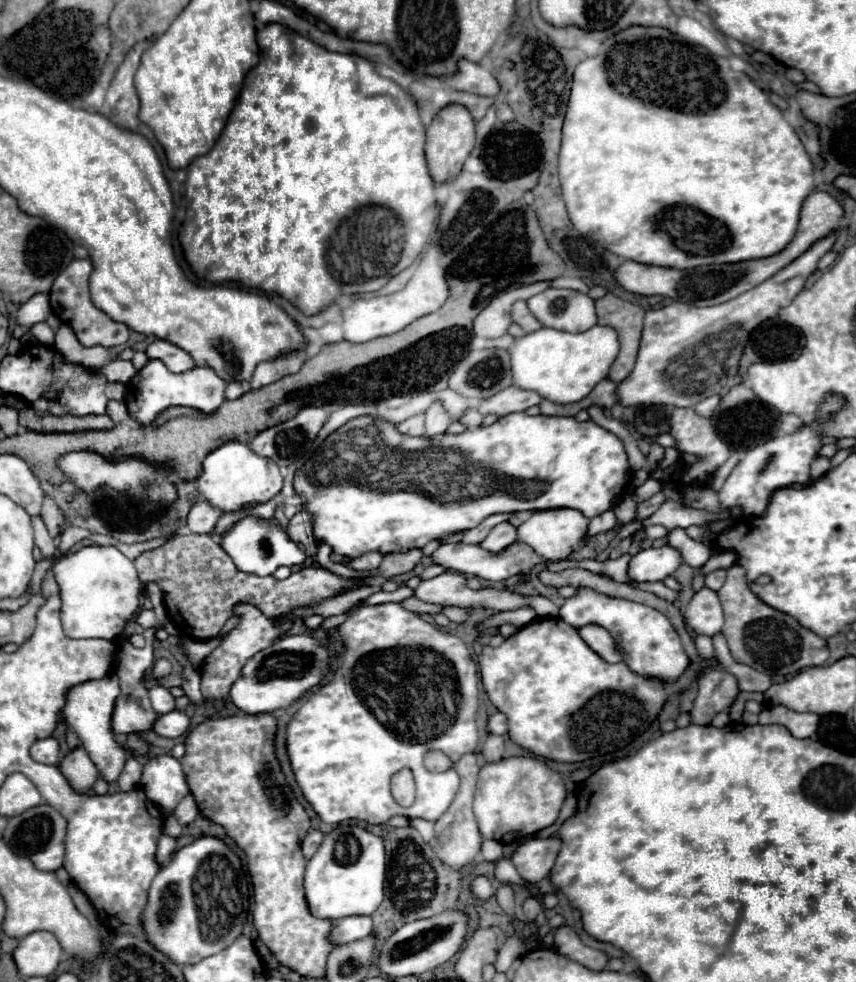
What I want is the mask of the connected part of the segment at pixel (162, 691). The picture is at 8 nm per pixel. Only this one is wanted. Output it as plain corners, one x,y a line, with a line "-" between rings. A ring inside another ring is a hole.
154,684
150,688
150,700
152,700
152,708
158,714
168,714
174,710
174,696
170,694
170,690
162,684

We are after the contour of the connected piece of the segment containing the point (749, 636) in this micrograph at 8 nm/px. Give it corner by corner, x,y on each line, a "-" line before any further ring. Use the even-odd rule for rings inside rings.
738,564
728,568
724,586
718,590
722,608
724,608
724,626
722,634
728,640
730,654
736,662
746,664
768,676
788,676
808,666
820,666
828,660
830,650
826,638
804,628
792,616
764,604
748,586
746,570

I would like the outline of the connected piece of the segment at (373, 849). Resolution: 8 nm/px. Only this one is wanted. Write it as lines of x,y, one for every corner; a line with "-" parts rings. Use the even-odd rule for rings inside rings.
340,824
324,836
318,852
308,860
304,890
314,916
338,920
356,914
372,914
384,900
384,880
384,840
366,828

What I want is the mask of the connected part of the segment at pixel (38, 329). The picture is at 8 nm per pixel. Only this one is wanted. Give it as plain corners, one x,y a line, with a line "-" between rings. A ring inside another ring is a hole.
46,322
34,324
34,326
30,328
30,334
34,334
40,344
44,344
44,346
54,346
54,330
52,330

